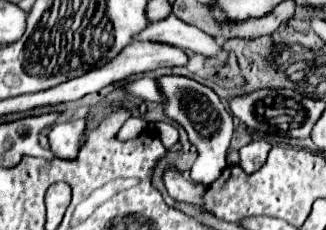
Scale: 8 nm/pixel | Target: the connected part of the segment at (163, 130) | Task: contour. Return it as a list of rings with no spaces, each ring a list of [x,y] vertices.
[[[150,123],[150,127],[158,131],[158,135],[160,135],[160,139],[162,139],[162,143],[164,143],[166,149],[170,149],[170,147],[178,141],[178,131],[176,131],[176,127],[172,127],[172,125],[168,125],[168,123]]]

